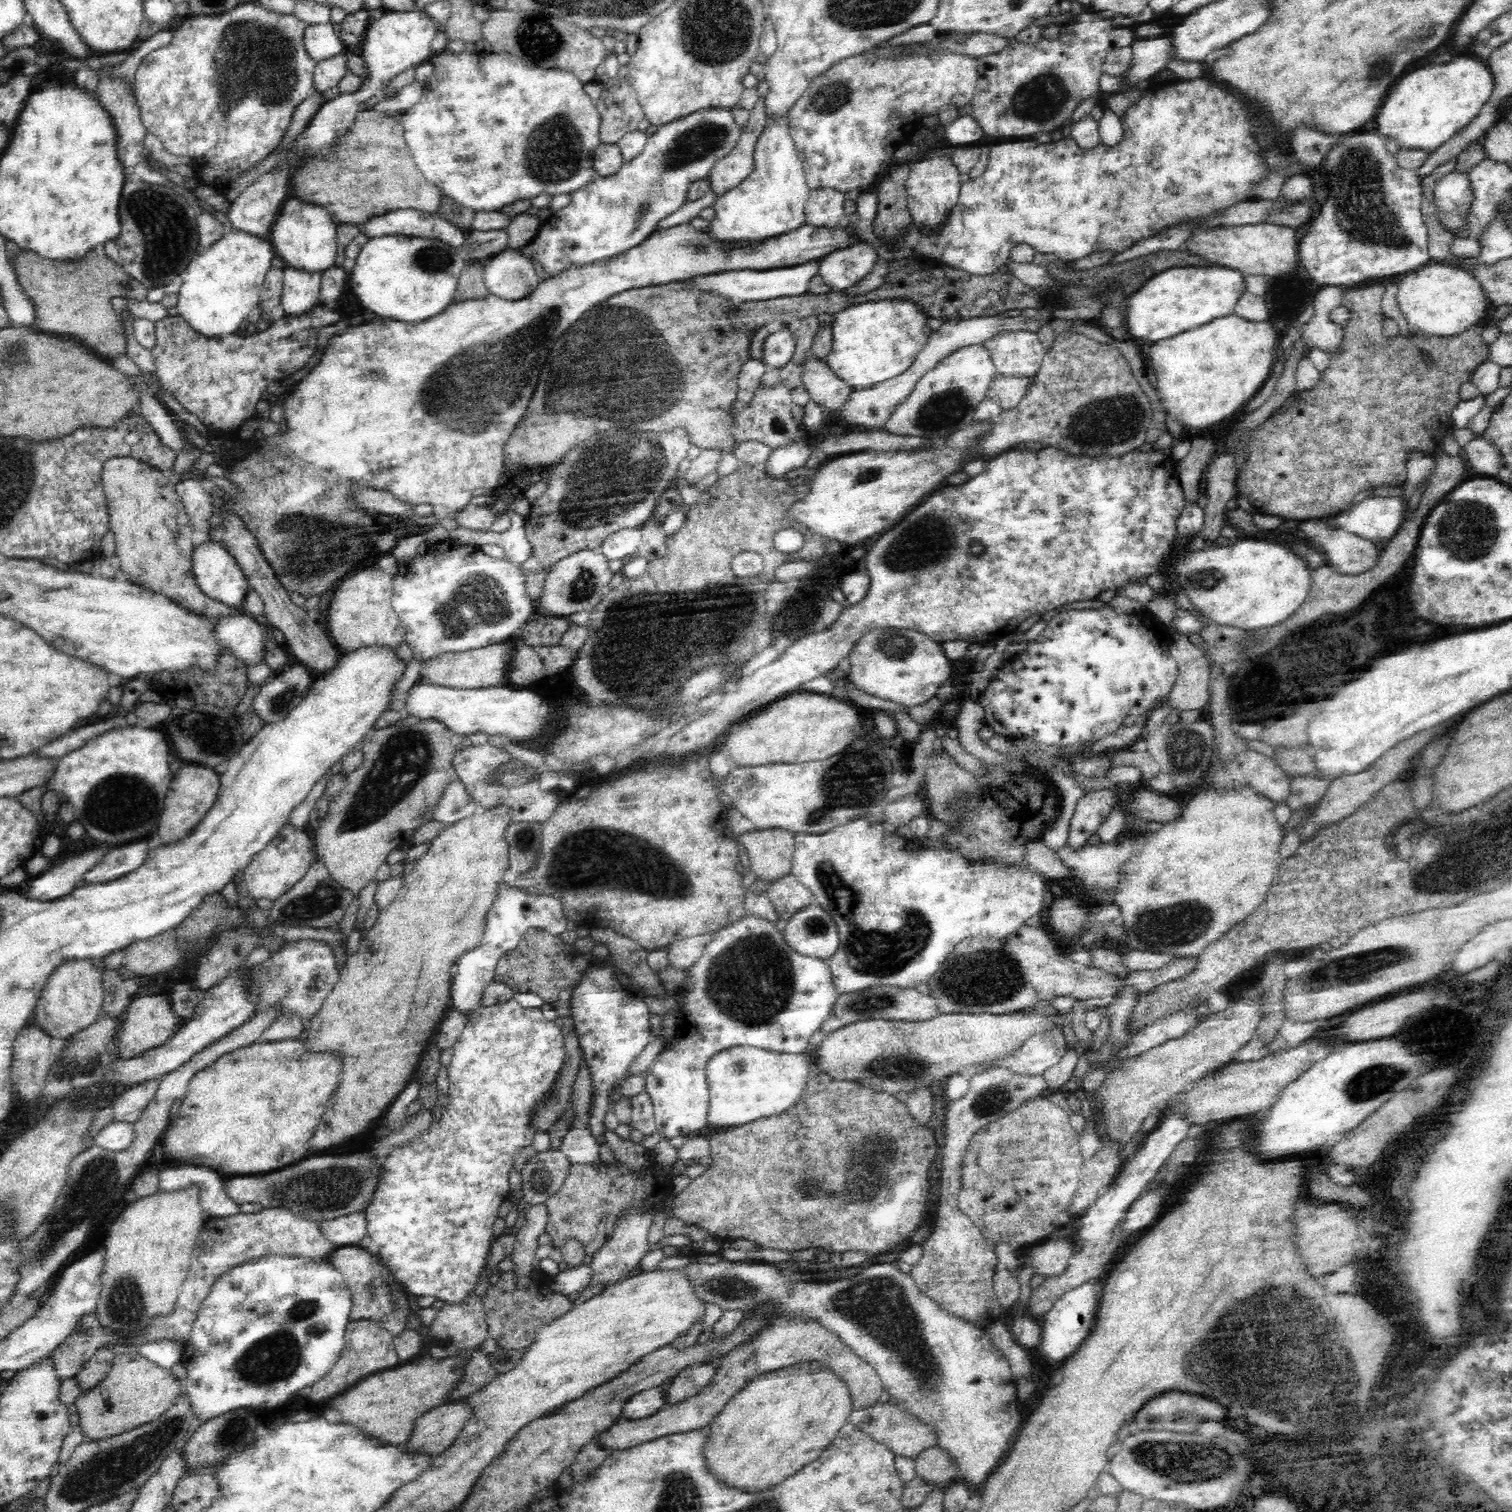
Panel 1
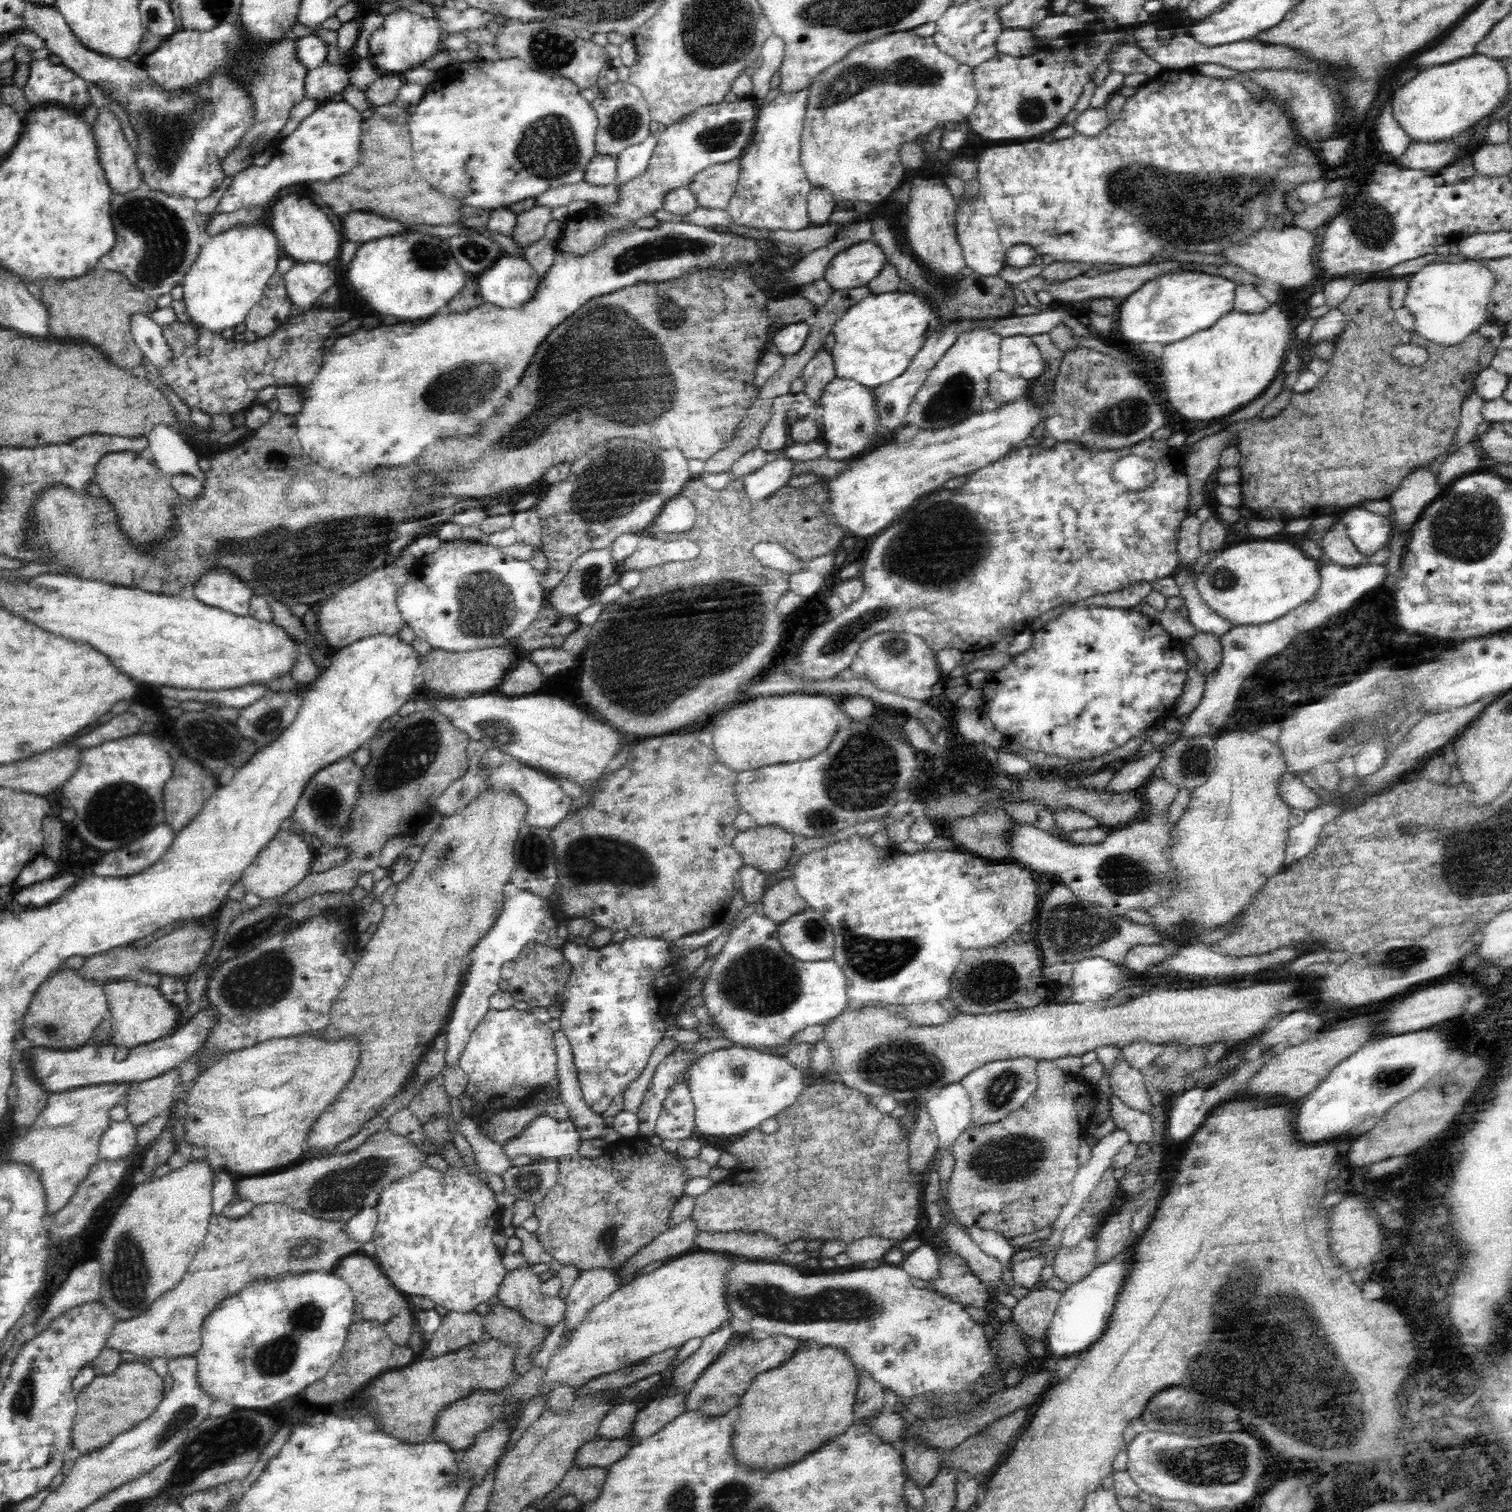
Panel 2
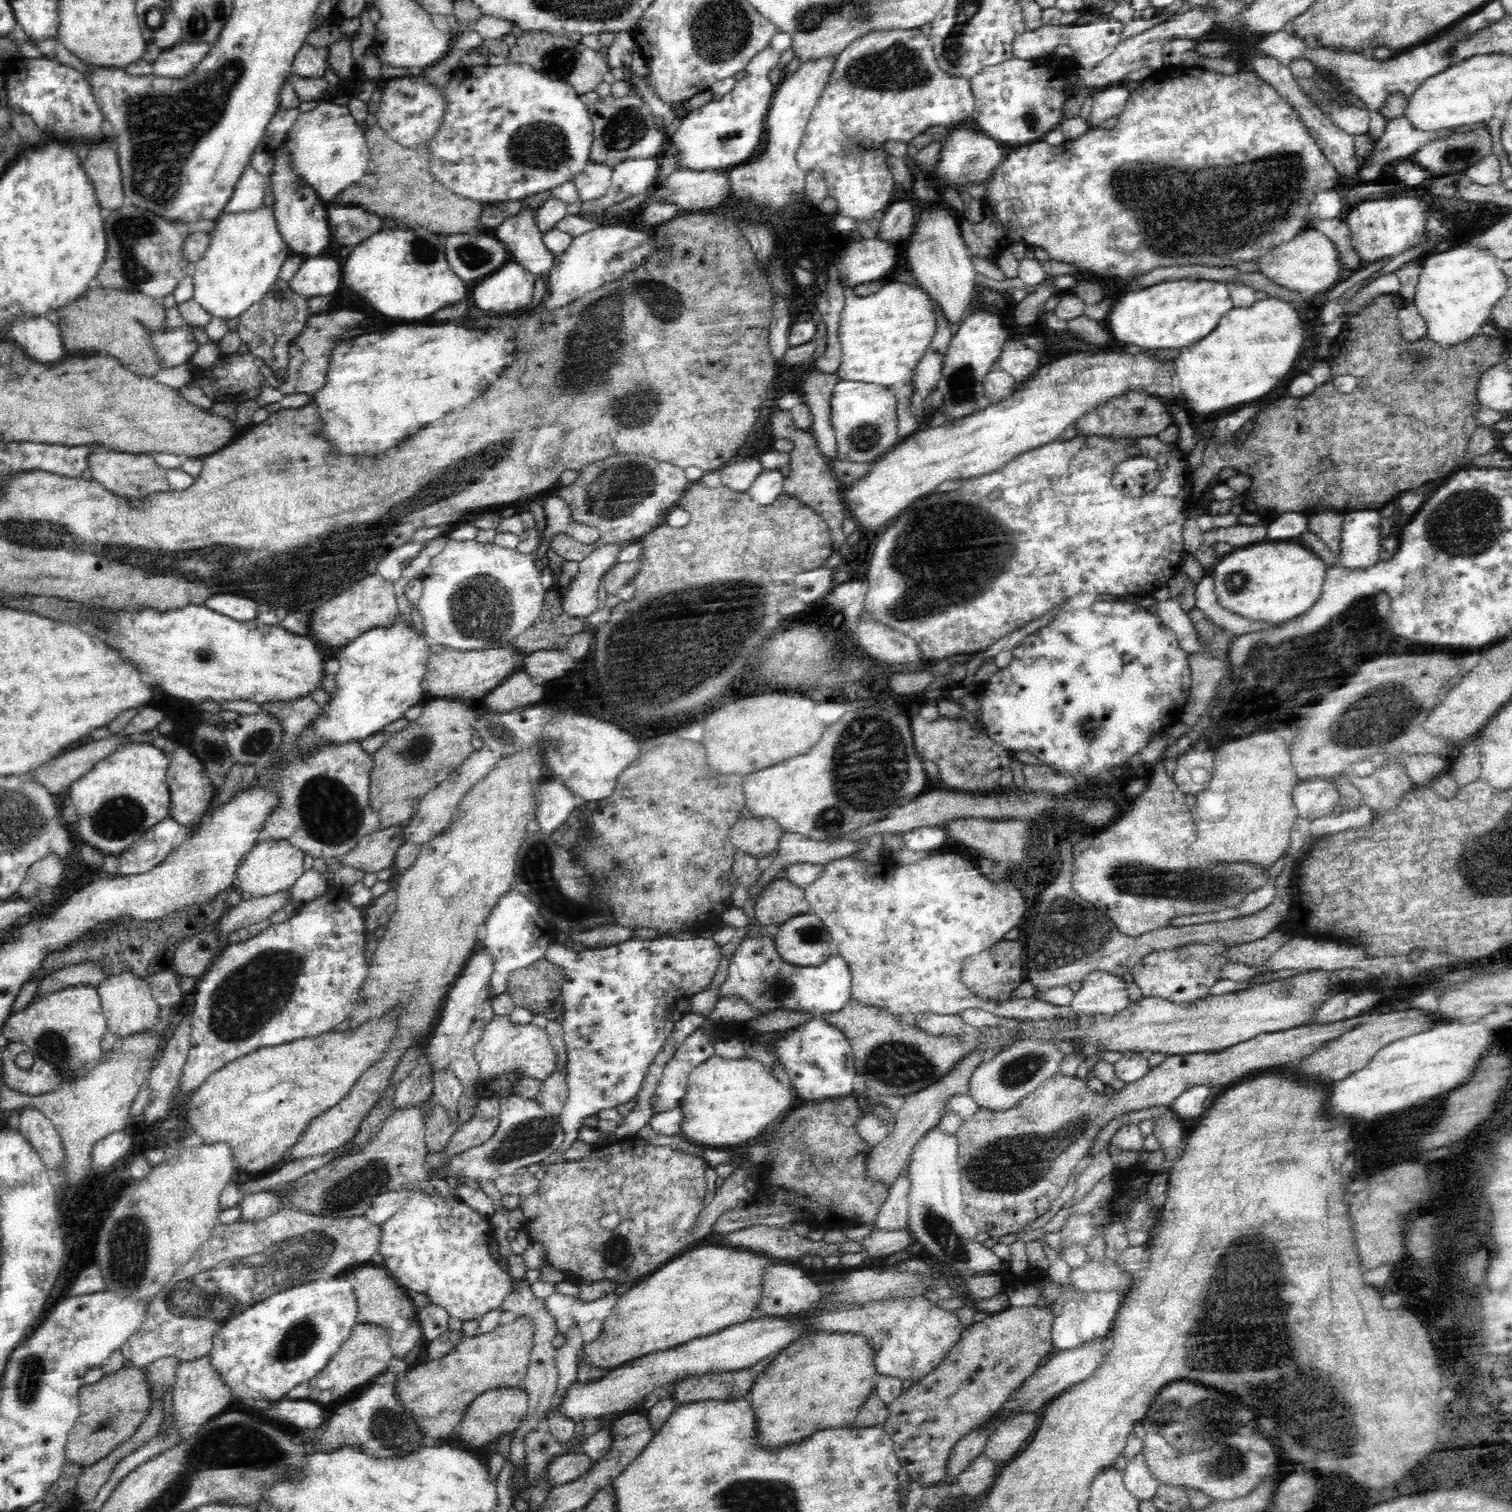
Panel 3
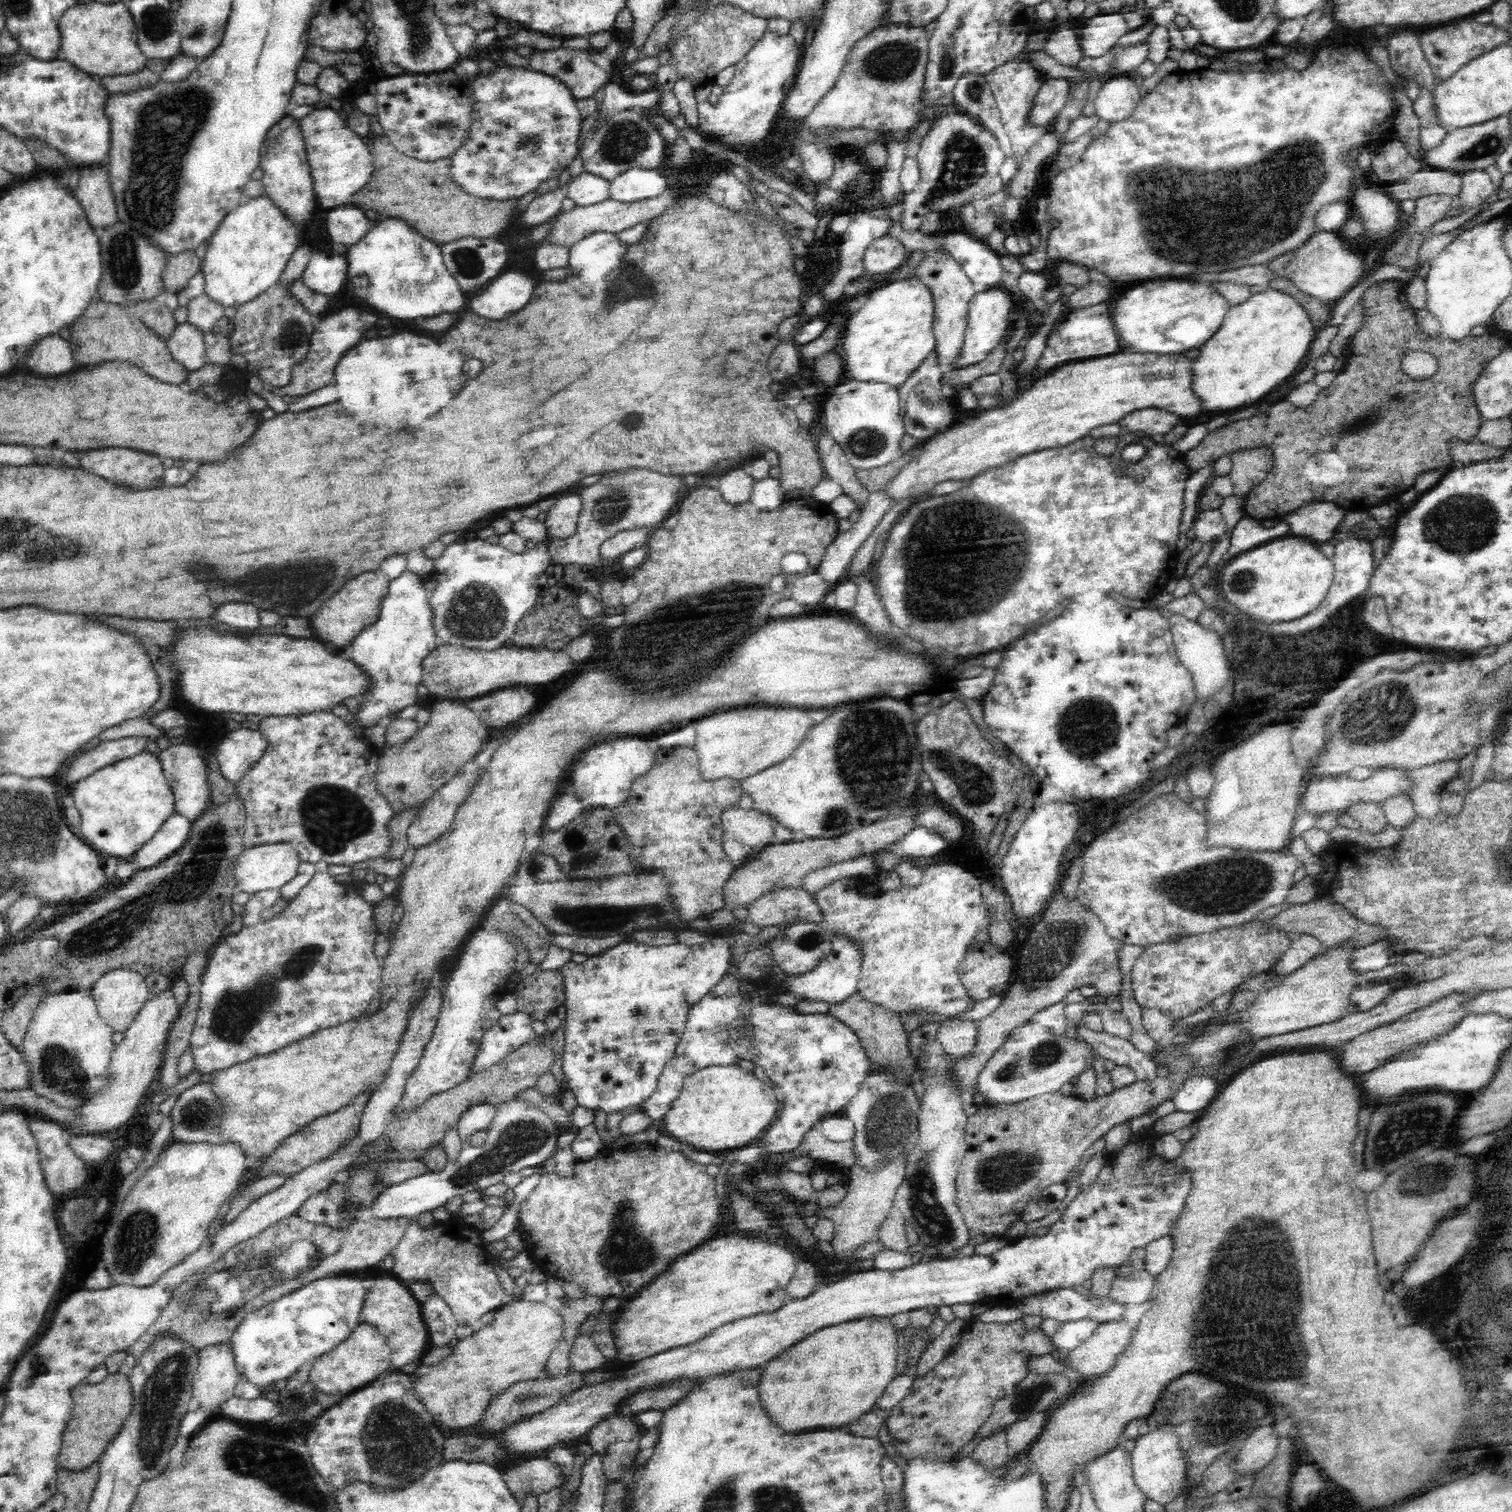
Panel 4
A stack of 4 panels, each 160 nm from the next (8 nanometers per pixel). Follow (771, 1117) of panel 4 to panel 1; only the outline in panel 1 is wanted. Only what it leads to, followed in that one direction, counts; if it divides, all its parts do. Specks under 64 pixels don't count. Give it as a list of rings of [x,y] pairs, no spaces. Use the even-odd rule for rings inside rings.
[[[754,1046],[733,1047],[712,1056],[705,1068],[709,1090],[709,1109],[707,1124],[716,1129],[738,1127],[758,1119],[768,1118],[784,1112],[796,1104],[808,1080],[808,1075],[814,1071],[813,1055],[807,1053],[787,1054],[771,1052]]]

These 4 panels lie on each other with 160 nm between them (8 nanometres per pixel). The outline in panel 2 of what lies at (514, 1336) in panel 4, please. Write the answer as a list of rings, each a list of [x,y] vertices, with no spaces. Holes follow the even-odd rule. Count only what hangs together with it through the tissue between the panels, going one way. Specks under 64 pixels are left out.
[[[496,1339],[470,1343],[457,1351],[434,1357],[432,1360],[412,1362],[408,1368],[386,1372],[370,1384],[370,1398],[360,1394],[362,1406],[368,1415],[378,1416],[378,1424],[384,1432],[409,1443],[424,1443],[432,1434],[436,1416],[457,1400],[470,1396],[476,1391],[498,1391],[512,1380],[516,1345]]]

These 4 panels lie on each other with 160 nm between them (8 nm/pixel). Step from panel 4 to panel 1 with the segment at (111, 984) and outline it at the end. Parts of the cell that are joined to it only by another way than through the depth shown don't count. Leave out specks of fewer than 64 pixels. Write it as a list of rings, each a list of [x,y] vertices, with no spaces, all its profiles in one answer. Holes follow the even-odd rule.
[[[142,994],[128,1004],[125,1012],[124,1024],[115,1044],[118,1057],[124,1060],[136,1059],[138,1056],[144,1056],[144,1052],[150,1052],[152,1048],[160,1048],[159,1046],[170,1039],[184,1023],[184,1020],[173,1012],[167,995]]]

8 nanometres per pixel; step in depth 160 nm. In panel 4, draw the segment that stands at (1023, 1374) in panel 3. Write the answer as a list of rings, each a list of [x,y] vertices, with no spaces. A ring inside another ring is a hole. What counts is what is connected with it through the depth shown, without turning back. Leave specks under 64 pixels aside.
[[[971,1320],[962,1331],[962,1337],[945,1355],[945,1357],[921,1377],[917,1377],[908,1390],[908,1394],[891,1408],[886,1420],[891,1444],[907,1461],[916,1457],[922,1459],[942,1459],[950,1461],[955,1458],[960,1448],[980,1430],[992,1412],[994,1403],[1012,1394],[1027,1374],[1028,1360],[1033,1356],[1048,1354],[1056,1348],[1053,1339],[1045,1335],[1041,1328],[1026,1330],[1020,1320],[1016,1322],[988,1323]]]

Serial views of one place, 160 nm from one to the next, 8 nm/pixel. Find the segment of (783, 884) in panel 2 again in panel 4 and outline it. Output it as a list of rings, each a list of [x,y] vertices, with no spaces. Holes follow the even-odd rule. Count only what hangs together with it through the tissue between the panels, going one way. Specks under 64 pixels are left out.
[[[776,888],[762,894],[747,908],[748,921],[761,928],[778,926],[801,921],[815,921],[821,924],[824,920],[820,907],[808,891],[798,888]]]

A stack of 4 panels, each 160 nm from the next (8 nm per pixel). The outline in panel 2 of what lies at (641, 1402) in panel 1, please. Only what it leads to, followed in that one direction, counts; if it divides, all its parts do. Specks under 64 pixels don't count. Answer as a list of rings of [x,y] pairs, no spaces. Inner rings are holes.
[[[633,1398],[608,1411],[608,1414],[599,1424],[597,1438],[616,1440],[617,1437],[629,1434],[639,1410]]]

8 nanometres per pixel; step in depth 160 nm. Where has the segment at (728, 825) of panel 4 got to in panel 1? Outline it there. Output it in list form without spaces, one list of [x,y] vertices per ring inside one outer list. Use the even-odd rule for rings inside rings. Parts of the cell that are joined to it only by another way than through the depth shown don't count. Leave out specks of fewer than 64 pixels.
[[[755,829],[736,837],[749,856],[751,871],[758,879],[773,883],[791,874],[796,843],[794,833],[782,829]]]

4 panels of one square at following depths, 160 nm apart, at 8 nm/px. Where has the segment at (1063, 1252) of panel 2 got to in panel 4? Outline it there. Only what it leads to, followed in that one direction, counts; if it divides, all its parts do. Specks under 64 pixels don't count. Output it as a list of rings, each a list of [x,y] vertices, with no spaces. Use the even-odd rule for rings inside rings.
[[[1144,1269],[1133,1270],[1128,1276],[1114,1278],[1108,1297],[1123,1305],[1140,1304],[1152,1298],[1154,1286],[1156,1286],[1156,1275]]]

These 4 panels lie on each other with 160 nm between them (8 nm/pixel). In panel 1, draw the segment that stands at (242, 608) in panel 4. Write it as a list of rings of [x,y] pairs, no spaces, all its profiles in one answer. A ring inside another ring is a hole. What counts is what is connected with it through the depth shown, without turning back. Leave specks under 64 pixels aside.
[[[206,540],[194,548],[191,559],[193,560],[192,573],[200,590],[206,596],[212,597],[212,600],[218,600],[242,611],[246,595],[251,588],[237,560],[225,546],[220,542]]]

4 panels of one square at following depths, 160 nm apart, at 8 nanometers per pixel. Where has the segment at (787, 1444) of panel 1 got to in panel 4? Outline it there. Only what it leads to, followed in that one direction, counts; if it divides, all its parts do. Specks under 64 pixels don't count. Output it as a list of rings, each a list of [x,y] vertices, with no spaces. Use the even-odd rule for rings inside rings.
[[[868,1317],[821,1328],[767,1362],[758,1384],[760,1402],[780,1428],[794,1434],[818,1426],[838,1428],[850,1424],[874,1408],[889,1382],[899,1374],[896,1372],[896,1360],[900,1354],[896,1351],[898,1340],[900,1336],[896,1335],[896,1328],[886,1317]]]

